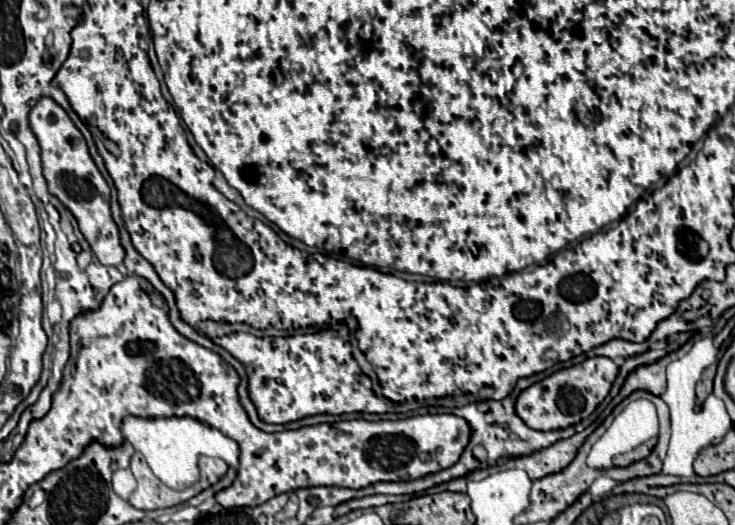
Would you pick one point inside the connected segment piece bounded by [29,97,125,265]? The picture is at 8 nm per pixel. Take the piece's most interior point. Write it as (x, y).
(72, 176)

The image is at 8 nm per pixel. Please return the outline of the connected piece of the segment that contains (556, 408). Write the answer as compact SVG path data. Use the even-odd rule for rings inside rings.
M607 357L585 359L583 363L573 365L569 369L561 369L551 377L545 377L543 381L525 389L517 399L517 415L521 415L521 419L531 429L539 431L567 429L587 419L599 407L599 403L609 395L617 375L619 375L619 365Z

